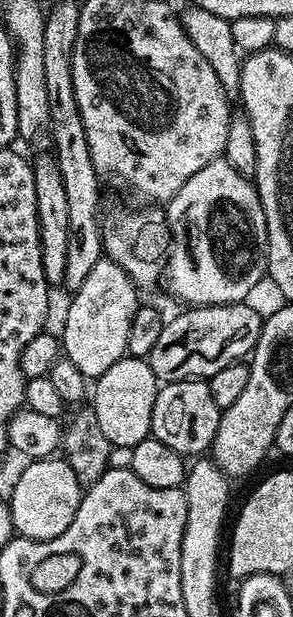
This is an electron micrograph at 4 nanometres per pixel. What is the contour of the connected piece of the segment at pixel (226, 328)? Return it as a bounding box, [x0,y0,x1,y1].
[148,303,264,382]

